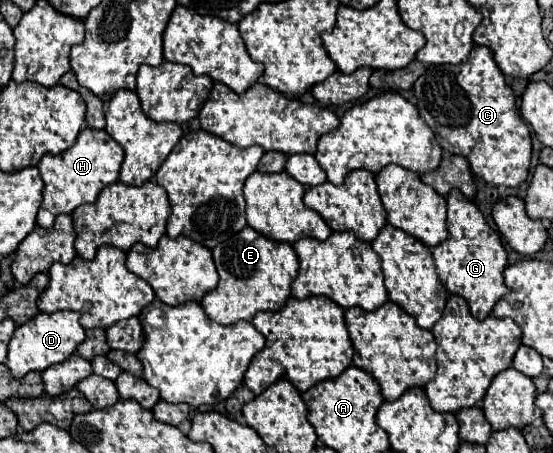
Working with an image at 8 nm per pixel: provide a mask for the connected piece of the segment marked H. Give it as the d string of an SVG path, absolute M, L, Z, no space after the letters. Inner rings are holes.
M88 127L80 131L76 143L68 151L60 155L44 155L38 163L44 181L44 199L38 211L38 225L48 229L60 213L72 213L84 203L94 203L106 185L118 181L122 159L124 149L110 139L106 131L92 131Z

